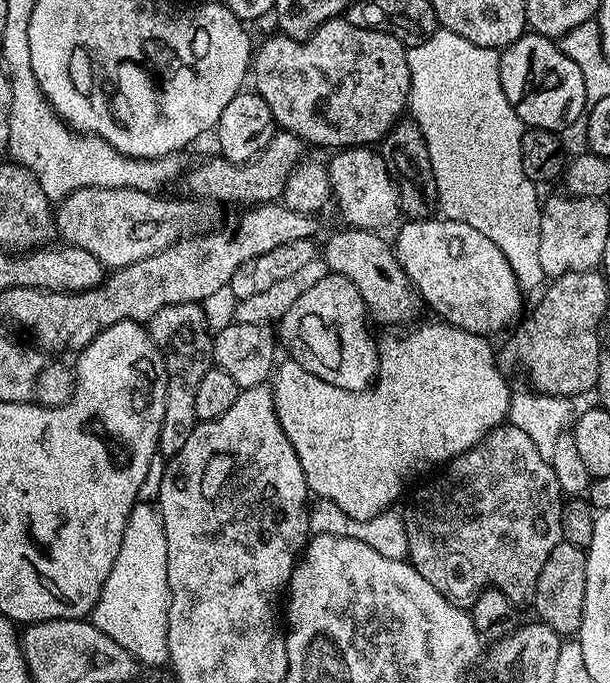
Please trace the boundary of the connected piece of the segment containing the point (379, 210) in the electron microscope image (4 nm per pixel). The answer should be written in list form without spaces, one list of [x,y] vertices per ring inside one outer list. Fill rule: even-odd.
[[[357,146],[341,148],[333,156],[336,157],[327,161],[326,167],[332,183],[334,208],[336,204],[343,223],[349,228],[364,228],[367,232],[384,230],[387,224],[395,225],[402,216],[399,186],[381,153],[372,146]]]

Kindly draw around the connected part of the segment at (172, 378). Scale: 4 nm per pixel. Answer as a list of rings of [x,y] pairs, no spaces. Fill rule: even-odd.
[[[182,302],[174,306],[162,306],[158,314],[147,320],[146,327],[150,338],[158,346],[168,368],[166,382],[166,414],[162,414],[162,430],[158,434],[159,455],[171,458],[186,446],[190,434],[194,434],[197,426],[194,402],[197,401],[198,385],[201,384],[206,370],[214,366],[212,359],[213,333],[206,322],[203,303]]]

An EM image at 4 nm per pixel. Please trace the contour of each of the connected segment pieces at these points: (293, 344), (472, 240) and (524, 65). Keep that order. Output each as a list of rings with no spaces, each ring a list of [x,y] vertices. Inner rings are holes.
[[[330,274],[306,290],[278,321],[278,340],[288,347],[287,355],[297,360],[310,374],[351,392],[366,392],[380,370],[377,341],[368,333],[362,294],[344,276]]]
[[[447,218],[409,219],[399,225],[400,233],[394,239],[396,260],[406,270],[412,285],[420,292],[420,299],[437,312],[439,319],[446,324],[453,324],[467,332],[479,336],[491,337],[491,332],[500,332],[503,328],[511,329],[521,319],[525,311],[522,289],[514,270],[510,270],[510,262],[502,250],[482,230],[474,230],[474,226],[466,226],[466,222],[458,222]]]
[[[531,30],[500,52],[500,81],[510,106],[514,106],[518,118],[528,128],[559,133],[560,128],[570,127],[579,116],[581,119],[589,103],[582,70],[566,58],[553,37],[539,36]]]

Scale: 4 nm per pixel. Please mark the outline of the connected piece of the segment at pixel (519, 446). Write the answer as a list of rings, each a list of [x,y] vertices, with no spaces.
[[[505,422],[491,428],[475,446],[448,461],[436,474],[402,512],[408,563],[447,600],[471,602],[485,588],[496,588],[506,594],[511,604],[520,606],[523,600],[531,601],[536,594],[538,574],[542,574],[550,550],[562,543],[562,512],[566,500],[549,457],[538,454],[538,446],[518,426]]]

